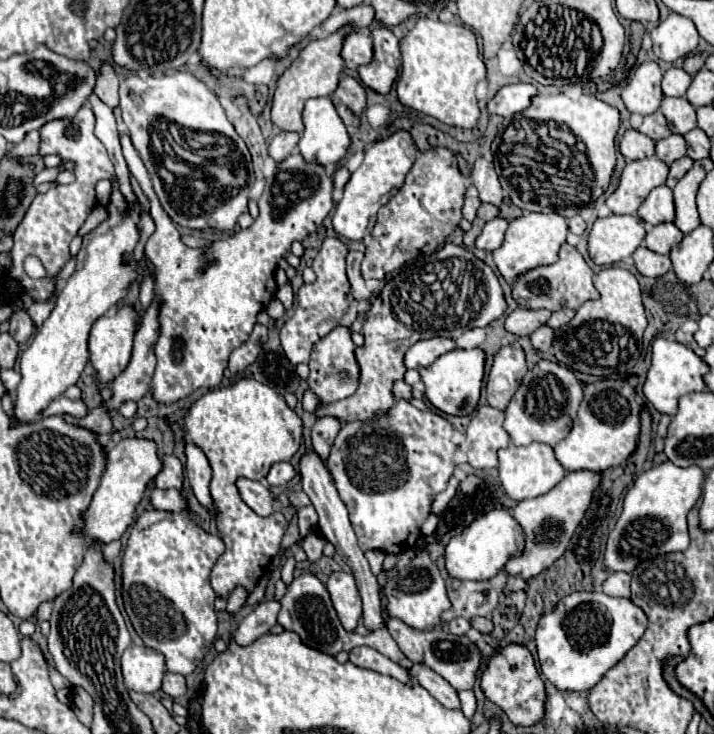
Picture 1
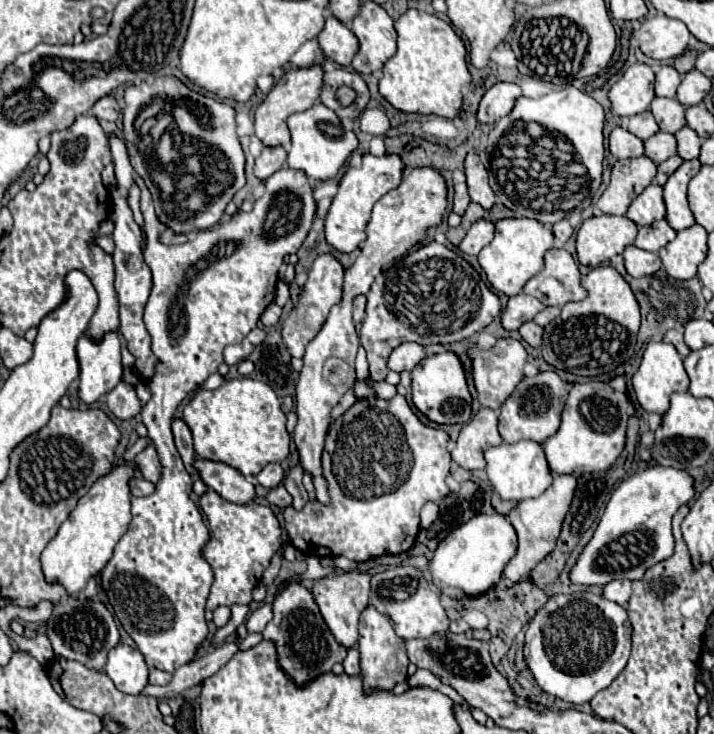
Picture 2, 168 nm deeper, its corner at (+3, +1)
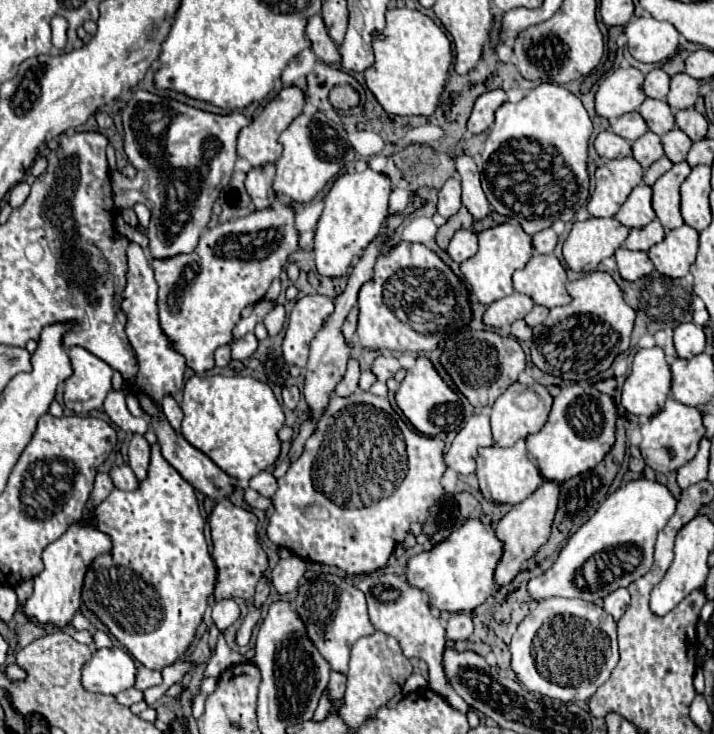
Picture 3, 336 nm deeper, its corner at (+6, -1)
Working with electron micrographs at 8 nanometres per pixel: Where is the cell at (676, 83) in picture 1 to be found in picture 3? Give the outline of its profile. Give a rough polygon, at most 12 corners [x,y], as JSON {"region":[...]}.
{"region":[[653,68],[643,82],[649,98],[663,100],[669,90],[669,76]]}

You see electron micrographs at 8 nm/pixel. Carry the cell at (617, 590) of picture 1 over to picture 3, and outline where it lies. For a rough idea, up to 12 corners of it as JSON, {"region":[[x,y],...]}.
{"region":[[627,588],[611,592],[603,602],[615,622],[629,606]]}

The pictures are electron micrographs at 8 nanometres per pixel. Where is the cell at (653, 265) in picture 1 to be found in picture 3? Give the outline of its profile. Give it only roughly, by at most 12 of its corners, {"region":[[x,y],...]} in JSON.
{"region":[[627,248],[615,252],[623,280],[651,274],[653,264],[645,252]]}

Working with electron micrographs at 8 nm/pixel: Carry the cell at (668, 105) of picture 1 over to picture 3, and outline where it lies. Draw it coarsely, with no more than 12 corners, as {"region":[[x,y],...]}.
{"region":[[647,98],[639,108],[647,128],[663,136],[675,126],[665,100]]}

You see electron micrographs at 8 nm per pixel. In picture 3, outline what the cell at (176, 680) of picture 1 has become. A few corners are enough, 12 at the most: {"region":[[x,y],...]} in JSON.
{"region":[[137,668],[135,688],[147,690],[163,682],[161,672]]}

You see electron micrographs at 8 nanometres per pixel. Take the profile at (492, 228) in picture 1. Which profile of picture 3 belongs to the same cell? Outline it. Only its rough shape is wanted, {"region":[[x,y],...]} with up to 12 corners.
{"region":[[457,230],[447,246],[453,262],[461,264],[479,248],[473,230]]}

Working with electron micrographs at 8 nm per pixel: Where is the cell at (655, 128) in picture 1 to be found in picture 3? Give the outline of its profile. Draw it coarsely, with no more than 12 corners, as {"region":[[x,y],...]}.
{"region":[[639,112],[611,120],[611,132],[629,142],[647,132]]}

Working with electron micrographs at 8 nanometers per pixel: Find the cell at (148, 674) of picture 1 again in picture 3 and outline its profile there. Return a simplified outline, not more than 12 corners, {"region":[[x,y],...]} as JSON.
{"region":[[121,648],[93,650],[81,670],[89,692],[119,694],[137,666]]}

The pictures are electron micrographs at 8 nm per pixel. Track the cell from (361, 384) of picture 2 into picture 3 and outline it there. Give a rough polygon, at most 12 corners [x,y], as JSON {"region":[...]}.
{"region":[[423,244],[379,254],[361,286],[365,348],[427,352],[471,320]]}

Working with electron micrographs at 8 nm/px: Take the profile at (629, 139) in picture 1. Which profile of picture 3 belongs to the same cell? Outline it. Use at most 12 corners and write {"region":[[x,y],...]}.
{"region":[[611,130],[597,134],[593,146],[603,160],[625,158],[631,144]]}

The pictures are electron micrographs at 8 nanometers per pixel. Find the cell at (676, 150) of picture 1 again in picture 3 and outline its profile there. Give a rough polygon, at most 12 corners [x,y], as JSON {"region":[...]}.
{"region":[[645,132],[633,144],[633,158],[649,168],[663,156],[659,136]]}

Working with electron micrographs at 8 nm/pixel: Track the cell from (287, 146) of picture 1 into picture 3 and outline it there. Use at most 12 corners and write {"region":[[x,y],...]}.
{"region":[[275,166],[249,170],[245,188],[251,198],[267,198]]}

